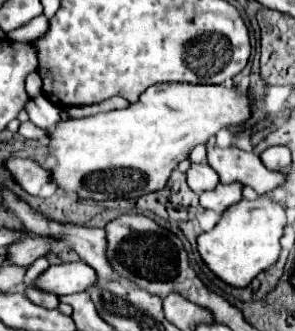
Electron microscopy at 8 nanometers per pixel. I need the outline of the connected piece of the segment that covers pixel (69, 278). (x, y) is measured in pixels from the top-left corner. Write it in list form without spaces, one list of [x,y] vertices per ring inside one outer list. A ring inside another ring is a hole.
[[[83,261],[51,265],[35,283],[39,289],[55,295],[71,295],[91,289],[97,283],[97,273]]]

